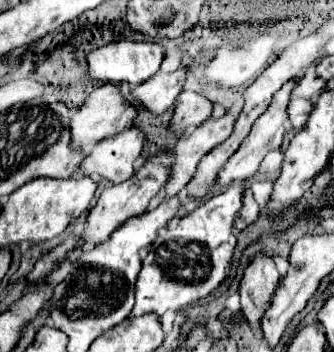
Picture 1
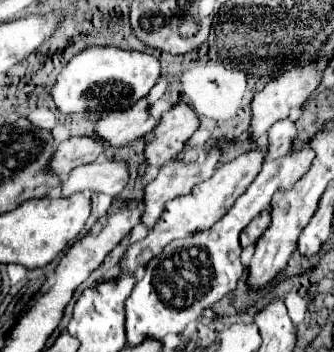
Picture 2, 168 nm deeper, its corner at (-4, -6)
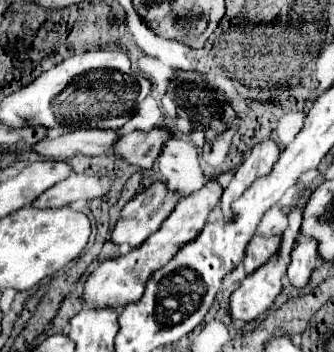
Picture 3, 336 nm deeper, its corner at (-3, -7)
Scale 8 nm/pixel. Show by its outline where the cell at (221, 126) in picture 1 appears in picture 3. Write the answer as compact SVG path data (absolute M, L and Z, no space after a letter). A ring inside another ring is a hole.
M152 181L150 187L140 191L122 209L122 217L112 231L112 241L118 245L128 243L132 247L138 247L154 231L158 231L178 199L180 193L168 189L164 181Z

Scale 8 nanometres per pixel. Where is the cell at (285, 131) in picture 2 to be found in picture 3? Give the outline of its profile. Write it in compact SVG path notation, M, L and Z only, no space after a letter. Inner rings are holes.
M268 139L268 141L262 141L258 143L244 159L244 163L238 167L238 171L234 173L234 179L230 181L230 185L224 189L222 193L222 201L220 201L220 207L222 207L222 213L224 213L224 219L232 219L232 201L238 199L252 183L256 177L260 175L266 175L270 173L272 165L276 163L280 155L280 147L276 141Z

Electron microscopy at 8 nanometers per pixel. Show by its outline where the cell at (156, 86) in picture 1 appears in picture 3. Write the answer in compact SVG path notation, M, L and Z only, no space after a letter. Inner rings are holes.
M76 129L72 133L46 139L36 145L36 151L50 159L68 159L76 153L84 155L104 155L112 149L112 143L120 139L120 131L108 129Z

